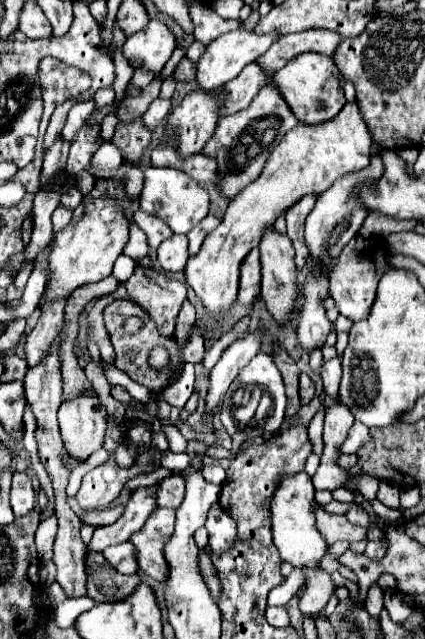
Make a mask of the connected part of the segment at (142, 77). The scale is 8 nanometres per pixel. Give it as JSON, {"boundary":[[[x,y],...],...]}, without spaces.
{"boundary":[[[139,67],[135,70],[134,75],[129,83],[143,90],[148,84],[150,84],[153,78],[153,73],[150,73],[149,71],[146,71],[144,69],[140,69]]]}

